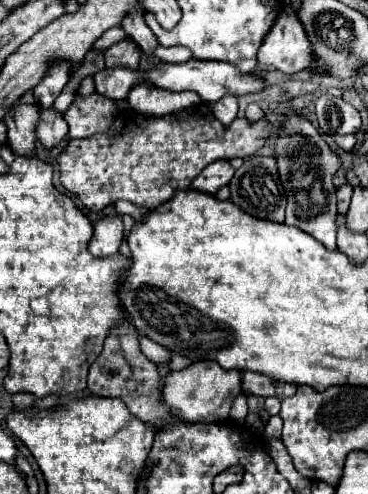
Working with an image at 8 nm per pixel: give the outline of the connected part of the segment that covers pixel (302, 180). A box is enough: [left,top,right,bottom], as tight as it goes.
[276,111,340,249]

